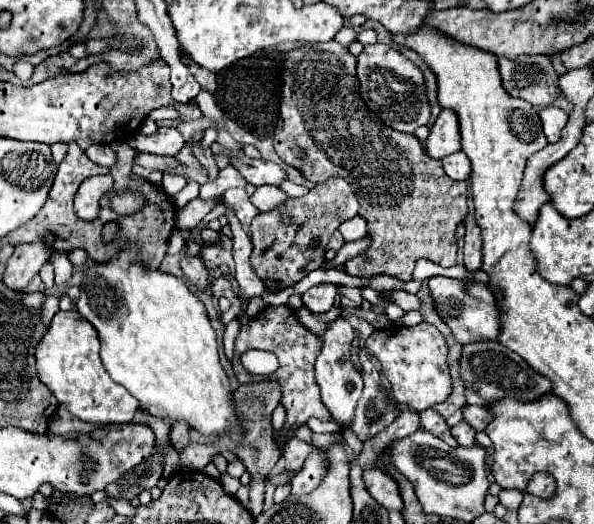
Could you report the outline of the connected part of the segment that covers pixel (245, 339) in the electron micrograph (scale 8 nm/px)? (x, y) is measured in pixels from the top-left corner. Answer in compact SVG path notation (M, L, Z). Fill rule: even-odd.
M287 305L267 307L255 319L251 319L249 325L241 327L241 333L235 339L233 371L235 371L235 375L237 375L237 379L241 383L259 383L259 381L275 381L275 383L279 383L281 393L283 393L281 405L287 411L285 427L303 425L311 417L317 417L321 421L329 421L331 413L327 413L327 407L323 405L323 401L319 397L319 387L315 385L315 377L313 377L313 365L315 365L315 359L317 359L319 349L321 349L319 337L315 333L311 333L307 327L303 327L299 323L299 319L293 313L287 313L287 311L293 311L293 309L289 309ZM269 311L281 311L281 313L277 313L275 319L271 319L271 323L269 323ZM247 349L265 349L265 351L275 353L277 359L279 359L279 369L275 373L271 373L271 375L251 375L251 373L247 373L245 367L239 361L239 357Z

